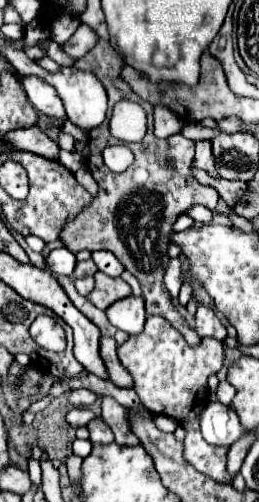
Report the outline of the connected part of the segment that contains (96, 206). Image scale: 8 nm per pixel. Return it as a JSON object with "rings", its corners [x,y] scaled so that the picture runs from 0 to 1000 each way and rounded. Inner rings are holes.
{"rings":[[[386,78],[371,86],[371,94],[347,106],[332,106],[309,122],[293,122],[293,129],[286,129],[286,133],[309,133],[324,141],[371,145],[371,153],[394,161],[394,169],[417,181],[417,219],[402,245],[378,249],[371,257],[355,257],[347,273],[340,273],[347,313],[332,325],[340,325],[355,353],[386,369],[378,392],[332,416],[317,416],[263,448],[247,448],[247,456],[232,464],[232,480],[278,504],[293,504],[309,496],[347,496],[347,500],[417,496],[417,500],[432,500],[471,520],[471,528],[510,548],[525,548],[525,556],[541,560],[556,600],[564,600],[564,624],[571,627],[625,627],[633,635],[656,639],[656,647],[672,655],[687,655],[710,667],[710,675],[734,687],[764,687],[772,671],[749,659],[749,631],[718,620],[718,612],[703,612],[680,596],[656,592],[625,556],[633,556],[633,540],[656,524],[649,488],[656,488],[664,448],[680,444],[680,436],[703,424],[718,424],[749,408],[788,408],[803,416],[826,416],[842,404],[842,384],[819,373],[772,369],[734,345],[734,325],[749,317],[749,281],[718,277],[695,265],[664,269],[649,277],[610,277],[595,269],[587,209],[571,201],[541,197],[510,181],[502,181],[494,197],[541,205],[571,225],[571,265],[564,265],[556,281],[541,281],[541,285],[479,285],[486,293],[510,297],[510,305],[525,313],[525,321],[479,345],[440,345],[402,329],[402,321],[394,321],[402,293],[471,285],[425,269],[421,241],[440,205],[479,193],[471,181],[448,177],[448,169],[440,169],[448,157],[471,157],[463,141],[479,129],[486,129],[479,114],[456,110],[425,94],[425,86],[402,78]],[[556,373],[564,373],[564,408],[548,396]]]}

